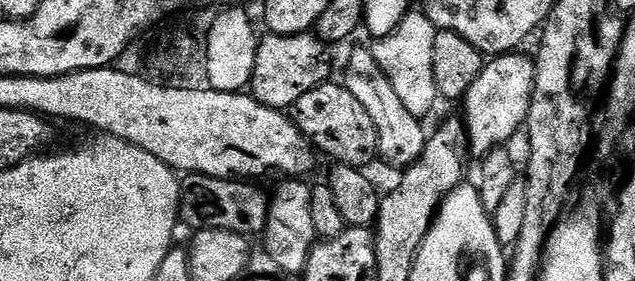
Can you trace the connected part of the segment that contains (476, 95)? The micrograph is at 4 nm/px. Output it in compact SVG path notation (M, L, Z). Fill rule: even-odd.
M511 52L509 54L499 54L491 57L485 63L476 76L476 81L472 83L472 88L468 88L464 99L466 105L466 114L464 121L466 124L466 135L470 141L470 154L475 159L481 160L487 154L494 150L505 147L509 138L514 138L526 125L526 117L532 104L534 95L534 81L536 80L536 68L534 67L534 58L531 55L522 54L523 52Z

